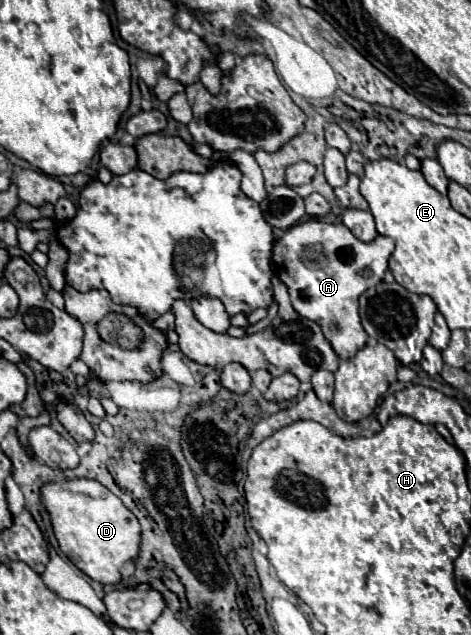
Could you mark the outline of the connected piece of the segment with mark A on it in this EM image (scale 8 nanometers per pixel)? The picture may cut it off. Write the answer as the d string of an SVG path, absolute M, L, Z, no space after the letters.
M318 219L296 223L286 229L284 237L274 245L272 271L286 283L292 307L320 325L342 361L352 359L352 355L356 355L356 351L368 341L358 315L358 297L368 287L382 281L392 247L394 243L386 235L378 235L372 243L364 243L342 223L324 223Z

